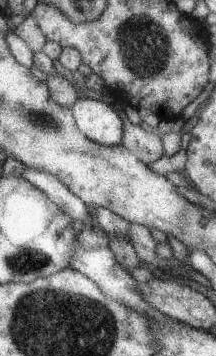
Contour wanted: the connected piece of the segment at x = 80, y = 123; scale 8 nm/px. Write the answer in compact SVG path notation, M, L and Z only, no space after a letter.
M81 96L70 107L73 112L76 126L90 139L104 146L118 146L122 143L124 134L123 116L115 111L113 105L107 105L104 101L84 98Z

